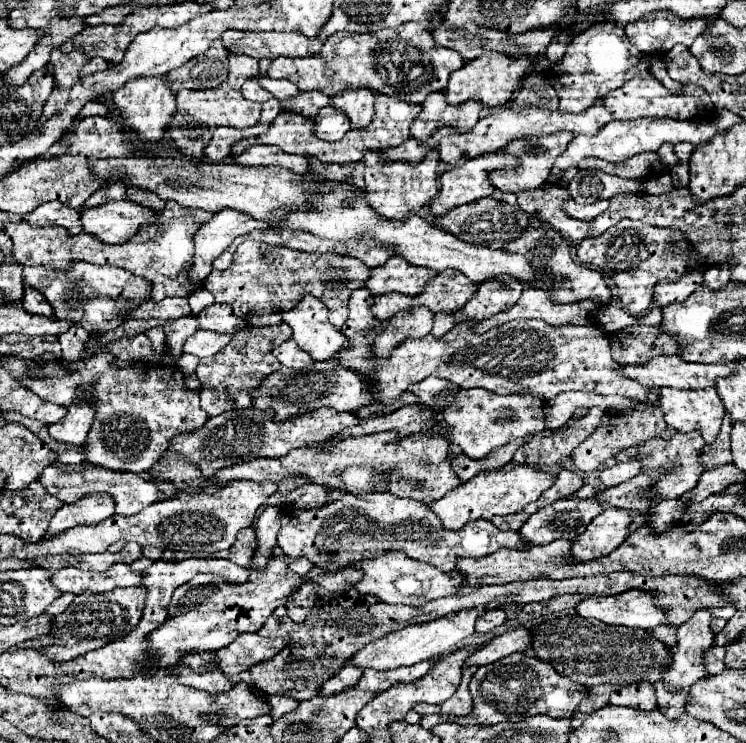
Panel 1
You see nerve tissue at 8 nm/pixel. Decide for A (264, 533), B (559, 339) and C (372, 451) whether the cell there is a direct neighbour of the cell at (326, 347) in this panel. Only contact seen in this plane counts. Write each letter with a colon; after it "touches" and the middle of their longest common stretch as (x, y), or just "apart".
A: apart
B: touches (324, 360)
C: apart

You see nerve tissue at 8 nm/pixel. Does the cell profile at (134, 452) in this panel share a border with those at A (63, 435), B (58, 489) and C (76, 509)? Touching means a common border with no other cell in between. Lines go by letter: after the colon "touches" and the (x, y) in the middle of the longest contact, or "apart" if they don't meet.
A: touches (92, 421)
B: touches (116, 469)
C: apart

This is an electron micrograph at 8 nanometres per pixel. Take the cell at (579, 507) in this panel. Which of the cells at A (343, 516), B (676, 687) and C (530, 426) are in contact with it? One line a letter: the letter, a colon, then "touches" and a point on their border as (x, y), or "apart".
A: touches (522, 538)
B: apart
C: apart

